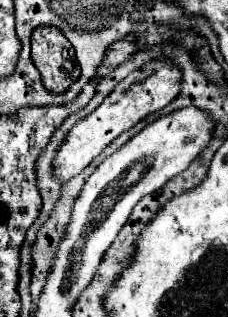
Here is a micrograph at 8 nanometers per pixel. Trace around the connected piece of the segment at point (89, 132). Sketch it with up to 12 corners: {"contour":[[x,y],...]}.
{"contour":[[170,61],[134,71],[68,133],[56,177],[72,179],[112,139],[178,95]]}

